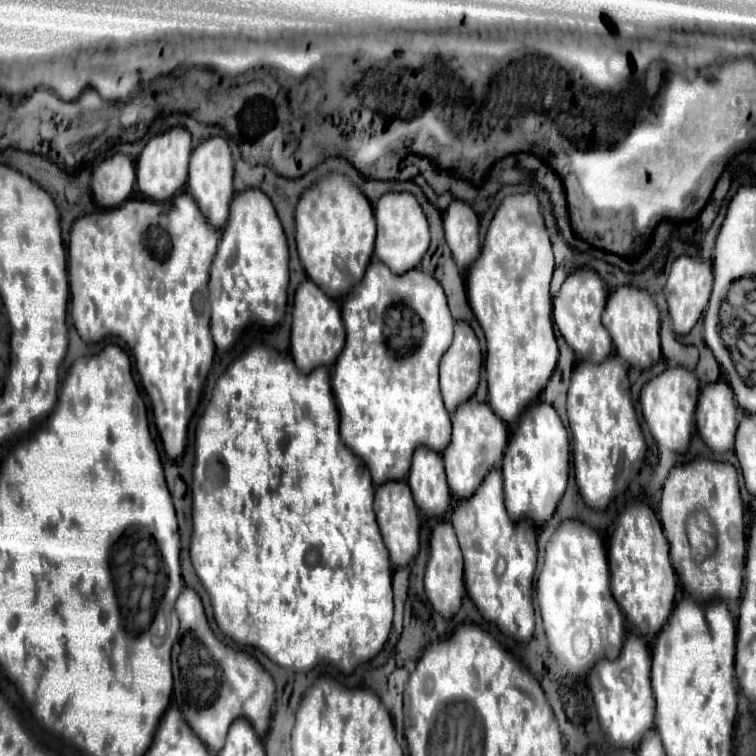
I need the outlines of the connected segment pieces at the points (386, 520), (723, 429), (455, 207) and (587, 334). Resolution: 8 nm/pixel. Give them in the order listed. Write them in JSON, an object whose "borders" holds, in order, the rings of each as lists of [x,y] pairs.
{"borders":[[[[390,480],[376,488],[374,498],[374,512],[376,522],[380,528],[380,534],[384,538],[384,544],[390,552],[390,562],[394,568],[404,568],[414,562],[418,550],[420,550],[420,520],[418,520],[418,508],[414,506],[414,498],[410,494],[410,486],[406,486],[404,480]]],[[[726,380],[708,384],[700,392],[695,427],[712,452],[732,452],[738,428],[738,406]]],[[[454,200],[442,214],[442,218],[452,258],[460,270],[468,270],[472,262],[480,256],[478,216],[468,204]]],[[[578,270],[562,284],[558,296],[554,298],[554,322],[564,336],[566,344],[572,348],[578,360],[590,360],[594,364],[602,362],[612,352],[612,342],[608,330],[602,326],[602,310],[606,306],[606,286],[594,270]]]]}

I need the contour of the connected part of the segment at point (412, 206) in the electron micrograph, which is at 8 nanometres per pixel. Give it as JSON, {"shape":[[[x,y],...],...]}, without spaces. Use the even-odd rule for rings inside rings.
{"shape":[[[408,192],[384,194],[376,206],[376,222],[378,222],[376,248],[374,248],[376,258],[380,258],[394,274],[404,274],[416,268],[430,244],[428,222],[426,222],[426,216],[422,214],[418,200]]]}

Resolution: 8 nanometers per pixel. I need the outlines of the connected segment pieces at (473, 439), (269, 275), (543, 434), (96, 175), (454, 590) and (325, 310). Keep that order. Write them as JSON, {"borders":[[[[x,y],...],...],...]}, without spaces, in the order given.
{"borders":[[[[472,398],[470,402],[466,402],[466,406],[458,406],[458,410],[452,414],[452,442],[442,454],[450,490],[456,498],[466,500],[476,492],[488,470],[500,464],[506,442],[508,442],[506,426],[490,410],[488,404],[480,404],[476,398]]],[[[256,188],[234,196],[230,218],[210,268],[210,330],[218,352],[226,352],[252,322],[264,328],[282,324],[288,304],[288,260],[286,234],[270,198]]],[[[534,404],[522,416],[512,440],[508,442],[502,476],[504,476],[504,498],[506,510],[514,522],[528,520],[536,526],[542,526],[552,518],[568,482],[568,460],[570,460],[570,442],[568,432],[556,414],[556,410],[546,404]]],[[[114,154],[100,162],[92,172],[94,200],[102,208],[116,208],[130,198],[134,180],[134,162],[124,154]]],[[[442,522],[432,532],[430,560],[426,566],[424,586],[426,586],[426,596],[432,604],[432,608],[444,620],[450,620],[460,610],[462,596],[464,596],[464,564],[462,564],[462,552],[460,552],[460,546],[458,546],[458,540],[456,540],[456,534],[454,534],[450,522]]],[[[304,280],[294,296],[294,316],[292,316],[292,338],[290,356],[302,374],[310,374],[318,366],[332,368],[344,346],[344,324],[338,304],[328,298],[314,282]]]]}

